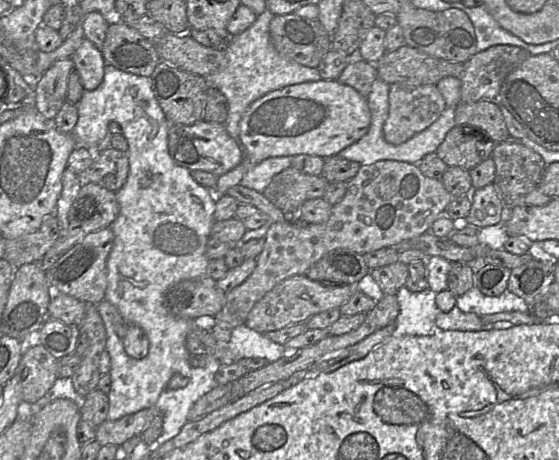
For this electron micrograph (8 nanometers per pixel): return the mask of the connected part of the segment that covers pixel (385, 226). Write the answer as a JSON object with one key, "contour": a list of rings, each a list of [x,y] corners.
{"contour":[[[380,160],[370,165],[361,165],[357,174],[347,182],[344,197],[332,206],[327,221],[320,224],[275,222],[269,225],[264,247],[256,258],[255,269],[244,282],[225,294],[226,303],[214,316],[216,325],[229,329],[244,325],[253,306],[266,293],[285,279],[305,275],[313,264],[330,251],[343,249],[366,254],[429,232],[433,222],[443,216],[452,199],[443,183],[423,175],[417,164]]]}

